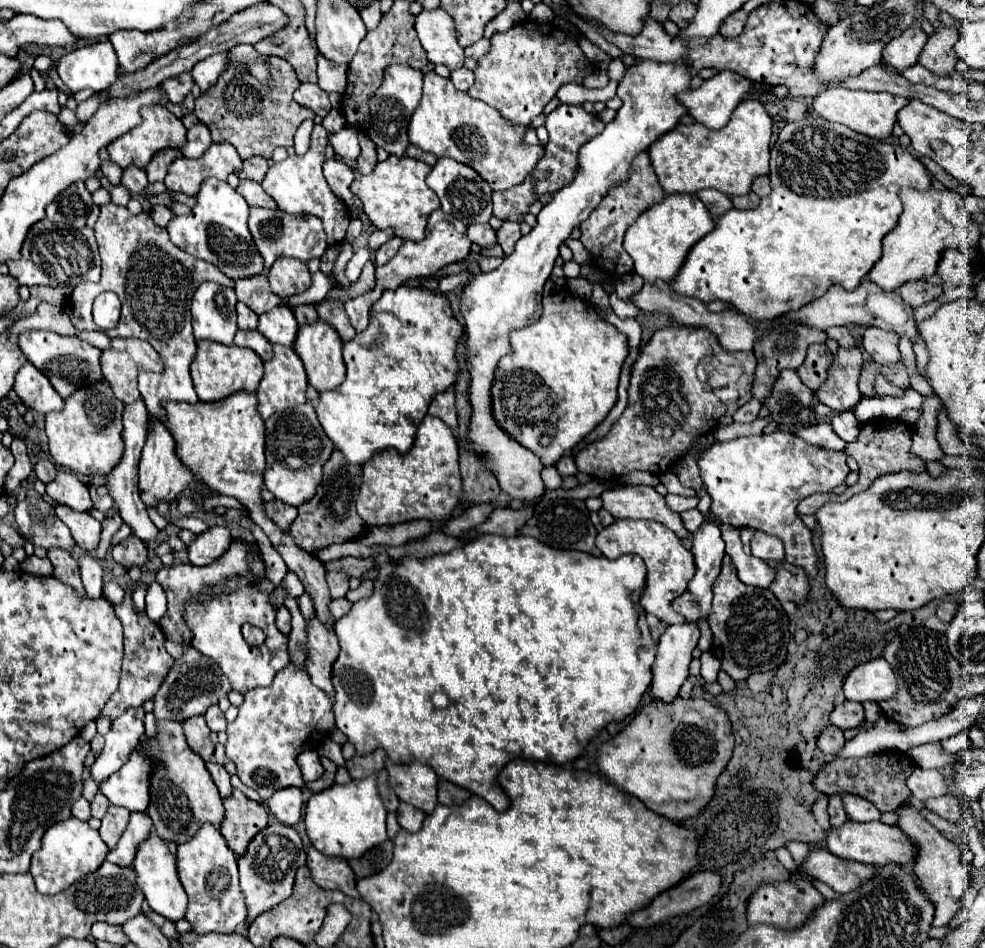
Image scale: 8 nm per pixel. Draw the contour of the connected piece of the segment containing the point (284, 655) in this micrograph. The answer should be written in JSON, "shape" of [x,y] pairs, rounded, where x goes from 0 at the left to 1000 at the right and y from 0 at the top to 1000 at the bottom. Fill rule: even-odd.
{"shape":[[[253,584],[253,601],[255,601],[255,612],[251,616],[243,616],[243,608],[239,610],[232,610],[230,614],[224,614],[222,618],[214,618],[214,622],[210,622],[208,627],[200,629],[200,631],[194,631],[190,633],[186,639],[186,648],[188,648],[188,656],[192,660],[192,665],[196,667],[196,675],[194,675],[194,681],[200,684],[204,690],[212,692],[214,696],[220,698],[220,703],[226,707],[226,711],[232,715],[232,722],[235,722],[235,728],[239,730],[245,730],[249,732],[251,728],[255,726],[261,726],[261,724],[273,724],[277,719],[277,713],[289,705],[293,700],[293,688],[291,688],[291,671],[285,669],[279,660],[279,648],[281,648],[281,641],[279,637],[275,635],[275,627],[267,627],[267,624],[259,624],[259,616],[263,616],[265,612],[271,610],[271,599],[269,599],[269,593],[265,589],[261,589],[259,584]],[[249,656],[255,656],[259,660],[263,660],[269,669],[271,669],[271,675],[265,679],[265,681],[253,681],[247,671],[245,671],[245,660]]]}

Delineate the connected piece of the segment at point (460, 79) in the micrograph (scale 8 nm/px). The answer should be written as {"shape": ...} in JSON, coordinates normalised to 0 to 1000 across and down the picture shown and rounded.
{"shape":[[[466,72],[466,74],[458,76],[458,86],[462,89],[464,95],[474,95],[480,89],[480,84],[482,84],[482,80],[474,72]]]}

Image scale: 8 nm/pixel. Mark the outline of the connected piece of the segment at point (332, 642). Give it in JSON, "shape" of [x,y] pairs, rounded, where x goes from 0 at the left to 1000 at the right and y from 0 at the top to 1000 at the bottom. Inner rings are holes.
{"shape":[[[322,650],[312,654],[312,696],[310,705],[318,722],[326,728],[332,728],[338,736],[336,724],[336,700],[344,690],[344,679],[340,665],[326,656]]]}

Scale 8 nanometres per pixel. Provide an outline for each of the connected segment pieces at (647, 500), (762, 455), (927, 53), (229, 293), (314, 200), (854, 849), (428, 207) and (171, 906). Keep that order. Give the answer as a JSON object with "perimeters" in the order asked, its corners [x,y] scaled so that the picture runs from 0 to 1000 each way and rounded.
{"perimeters":[[[[626,513],[610,521],[612,536],[622,546],[661,546],[675,553],[689,568],[695,568],[695,559],[687,540],[683,540],[675,525],[665,519],[663,513]]],[[[783,456],[783,458],[771,458],[771,460],[754,460],[740,466],[726,466],[720,470],[710,483],[710,496],[716,511],[718,521],[724,527],[722,540],[734,551],[744,557],[766,557],[775,559],[779,563],[785,563],[795,570],[797,574],[797,589],[803,595],[815,597],[821,608],[829,605],[829,584],[823,572],[823,559],[813,551],[809,544],[809,532],[827,519],[844,519],[846,515],[858,511],[858,504],[862,500],[862,492],[858,487],[858,477],[846,477],[827,473],[813,462],[805,460],[803,456]]],[[[955,27],[943,38],[933,59],[933,68],[937,68],[941,74],[949,78],[965,78],[972,65],[972,59],[968,53],[972,42],[974,42],[974,32],[970,27]]],[[[206,297],[194,321],[198,359],[216,359],[230,365],[237,363],[241,350],[239,321],[241,312],[237,304]]],[[[320,131],[314,158],[308,165],[295,162],[287,171],[279,171],[277,175],[273,175],[265,196],[281,213],[281,217],[285,222],[291,222],[293,226],[318,226],[318,228],[326,230],[334,257],[344,257],[346,253],[350,253],[350,243],[352,243],[356,228],[354,228],[352,217],[336,203],[336,198],[326,181],[332,148],[334,148],[334,139],[330,137],[330,133]]],[[[860,865],[856,871],[844,873],[840,878],[838,895],[852,905],[886,911],[886,914],[894,914],[894,911],[903,911],[903,909],[925,911],[929,905],[929,892],[925,890],[925,886],[921,886],[921,882],[913,876],[913,871],[901,871],[896,867],[870,869],[866,865]]],[[[395,165],[391,171],[385,171],[377,184],[360,188],[356,203],[369,213],[369,222],[381,241],[399,241],[409,253],[427,253],[431,249],[434,228],[446,219],[444,205],[431,192],[436,181],[438,175],[427,169],[415,165]]],[[[153,878],[153,882],[149,886],[145,886],[145,890],[139,897],[139,903],[135,907],[135,916],[139,920],[139,932],[151,954],[151,958],[176,973],[184,970],[188,966],[188,958],[190,958],[190,943],[182,930],[180,924],[180,907],[172,897],[172,890],[165,888],[165,884],[161,884],[157,878]]]]}

